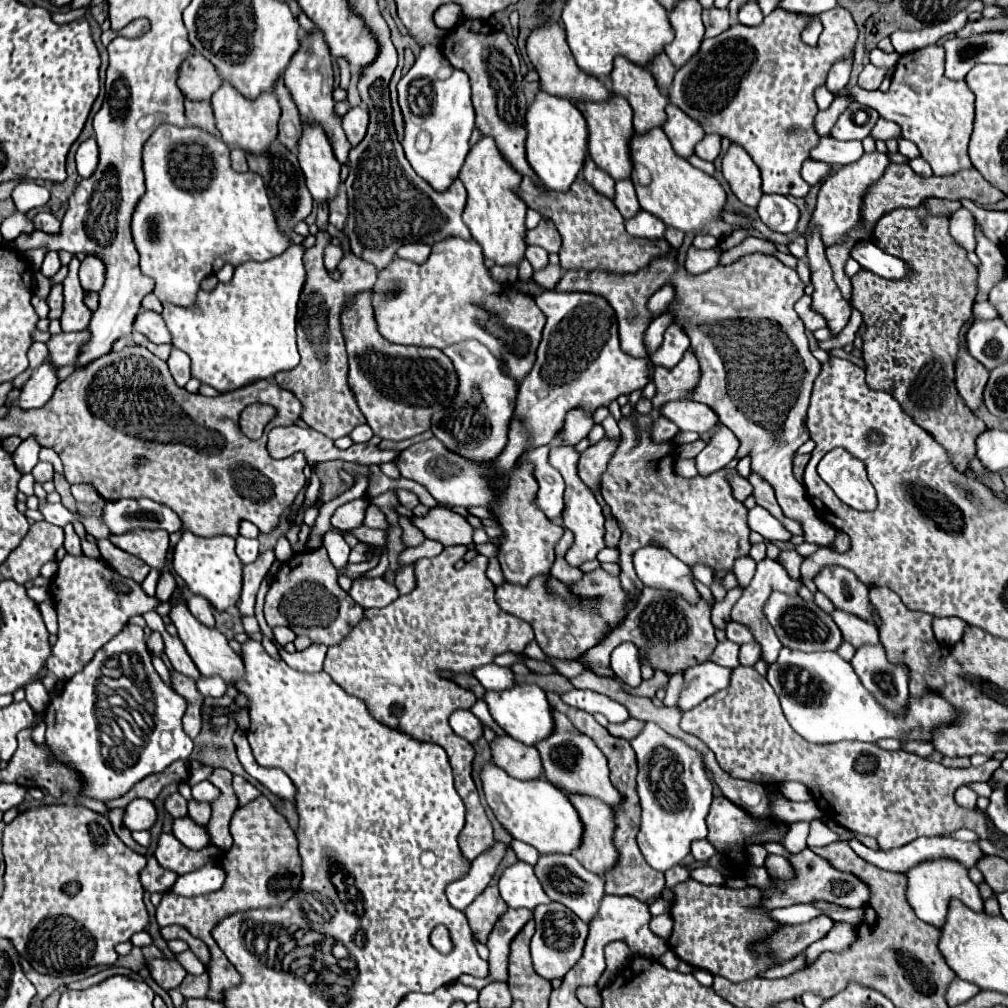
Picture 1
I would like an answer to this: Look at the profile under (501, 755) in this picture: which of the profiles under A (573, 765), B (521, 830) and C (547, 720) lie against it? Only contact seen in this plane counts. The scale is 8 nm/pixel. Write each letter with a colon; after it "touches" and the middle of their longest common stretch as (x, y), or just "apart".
A: touches (541, 760)
B: touches (513, 776)
C: touches (520, 741)

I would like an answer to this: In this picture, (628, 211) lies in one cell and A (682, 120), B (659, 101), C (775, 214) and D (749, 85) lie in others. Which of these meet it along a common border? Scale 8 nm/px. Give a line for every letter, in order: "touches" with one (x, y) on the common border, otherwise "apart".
A: apart
B: apart
C: apart
D: apart

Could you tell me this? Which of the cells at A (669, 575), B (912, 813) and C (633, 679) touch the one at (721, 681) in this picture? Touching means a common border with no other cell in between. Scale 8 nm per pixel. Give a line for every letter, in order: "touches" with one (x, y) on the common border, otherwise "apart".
A: apart
B: touches (712, 694)
C: apart

